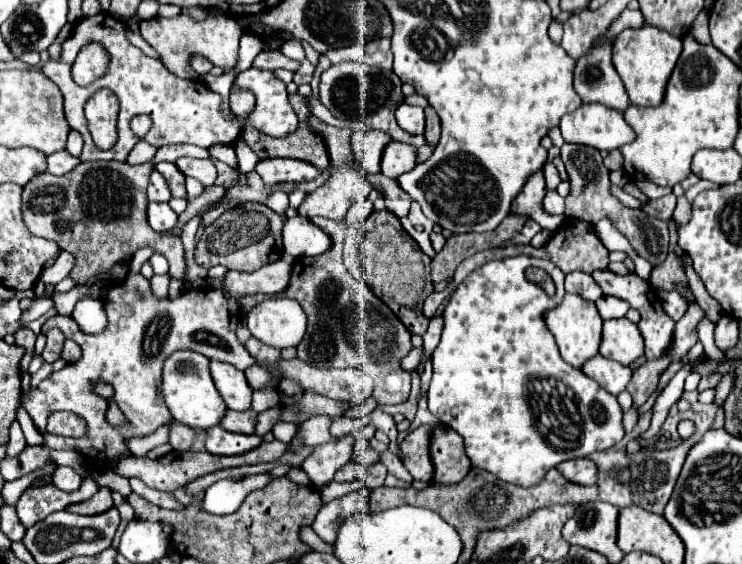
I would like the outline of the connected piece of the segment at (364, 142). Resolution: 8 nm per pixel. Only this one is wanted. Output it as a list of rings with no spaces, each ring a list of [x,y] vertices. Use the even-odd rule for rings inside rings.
[[[359,130],[351,136],[351,148],[357,162],[369,172],[379,174],[379,158],[383,158],[383,146],[393,142],[391,136],[379,130]]]

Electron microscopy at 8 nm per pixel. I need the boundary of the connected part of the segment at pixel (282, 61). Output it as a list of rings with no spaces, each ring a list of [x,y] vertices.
[[[277,50],[261,51],[252,65],[260,70],[275,71],[277,68],[282,68],[285,70],[293,70],[293,72],[299,70],[300,67],[299,62],[296,60],[289,60],[287,56],[283,56],[283,54],[277,52]]]

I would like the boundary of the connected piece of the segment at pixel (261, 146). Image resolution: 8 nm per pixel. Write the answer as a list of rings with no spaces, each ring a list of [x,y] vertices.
[[[298,93],[289,94],[289,104],[293,106],[295,114],[299,116],[299,128],[285,136],[285,138],[271,138],[267,134],[257,132],[251,126],[245,126],[241,132],[241,138],[245,140],[245,144],[259,156],[259,160],[267,160],[267,158],[293,158],[297,160],[305,160],[309,164],[313,164],[322,171],[330,165],[325,144],[319,136],[315,136],[309,128],[307,128],[307,116],[309,116],[309,106],[305,102],[303,96]]]

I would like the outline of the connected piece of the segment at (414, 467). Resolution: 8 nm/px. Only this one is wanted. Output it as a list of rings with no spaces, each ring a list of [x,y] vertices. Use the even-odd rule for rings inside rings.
[[[419,426],[409,432],[405,440],[399,444],[399,458],[415,480],[431,480],[433,464],[429,458],[429,432],[431,426]]]

